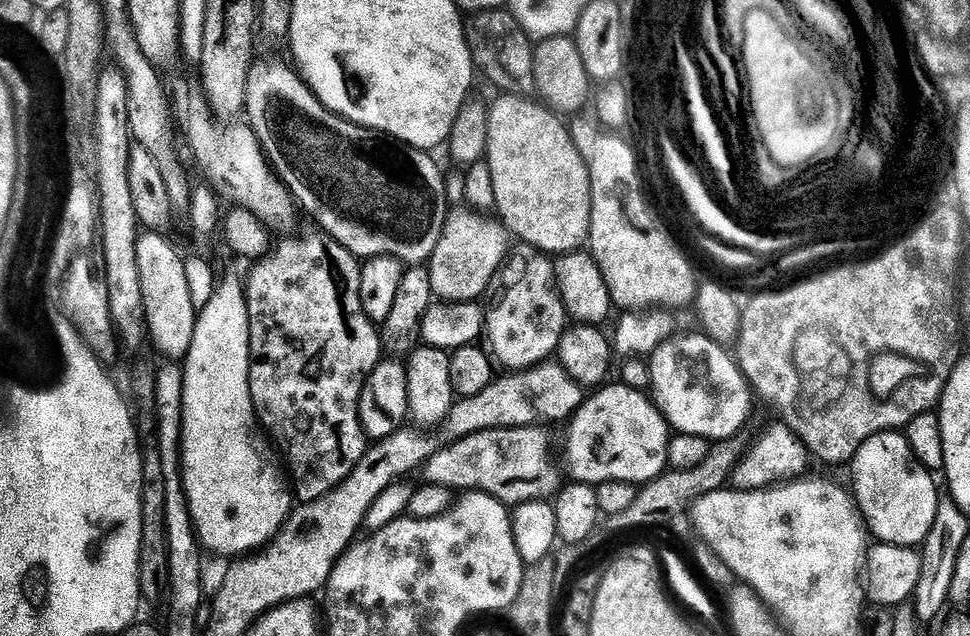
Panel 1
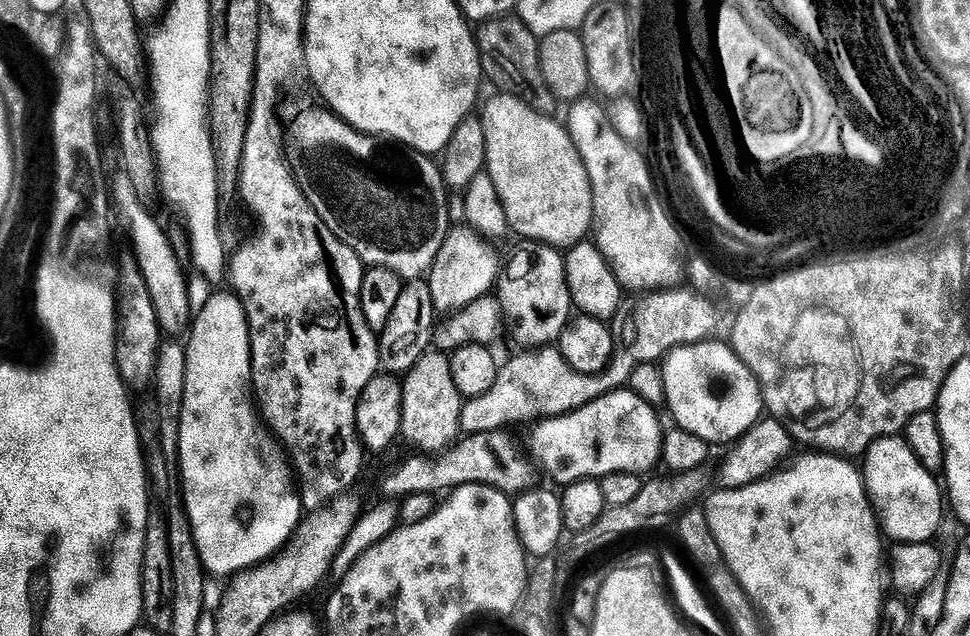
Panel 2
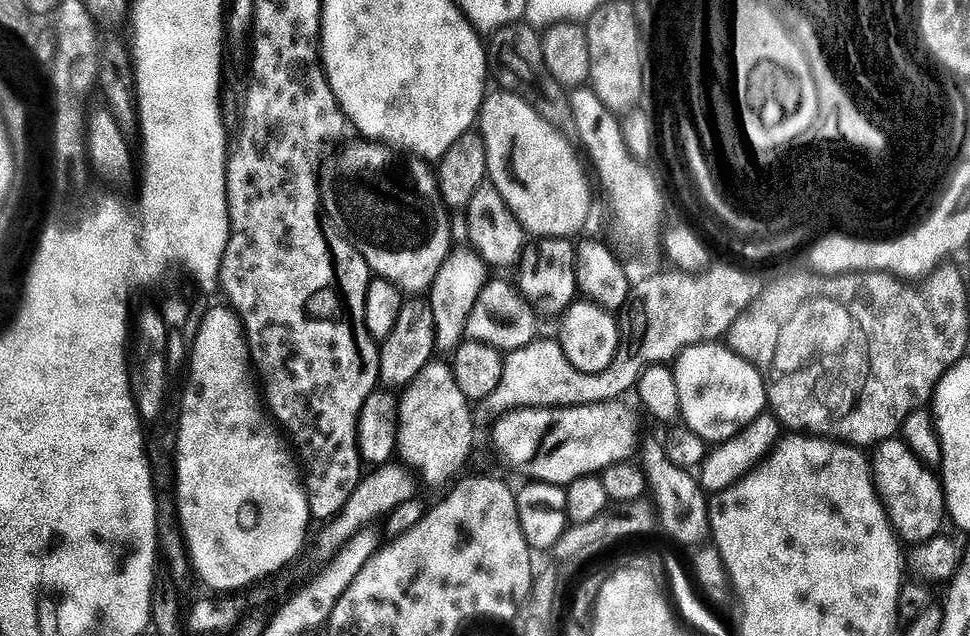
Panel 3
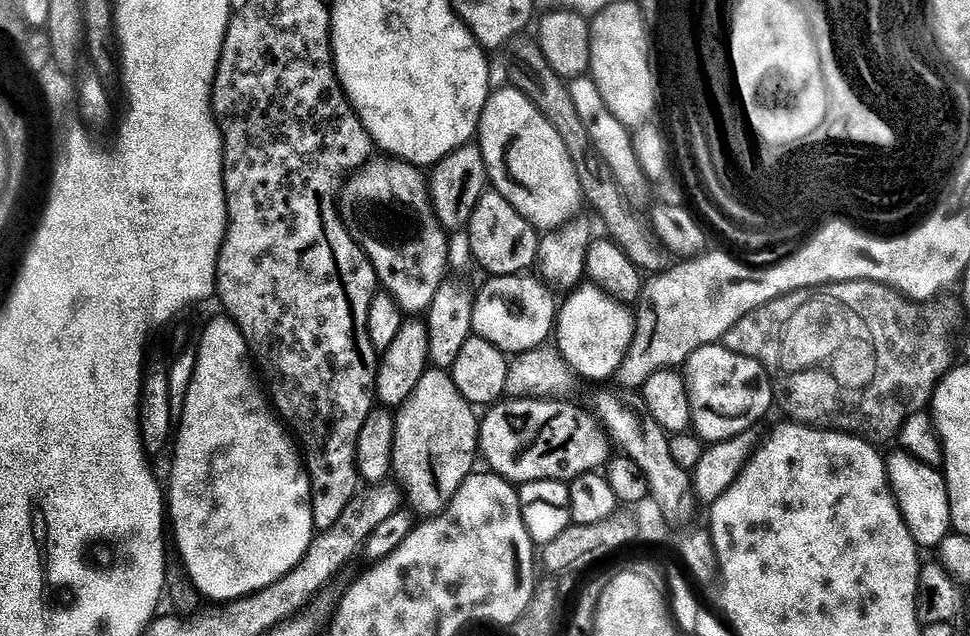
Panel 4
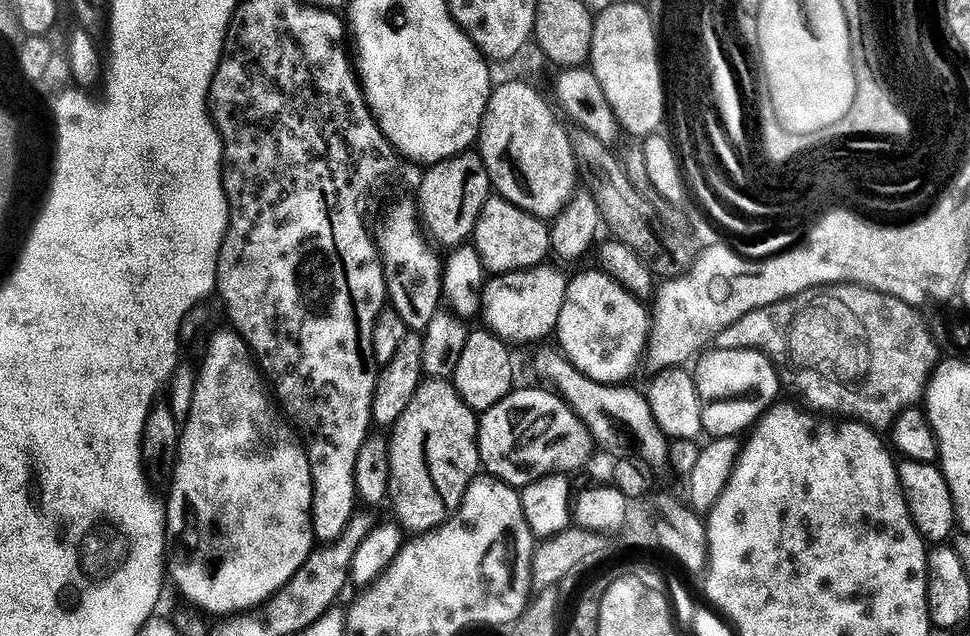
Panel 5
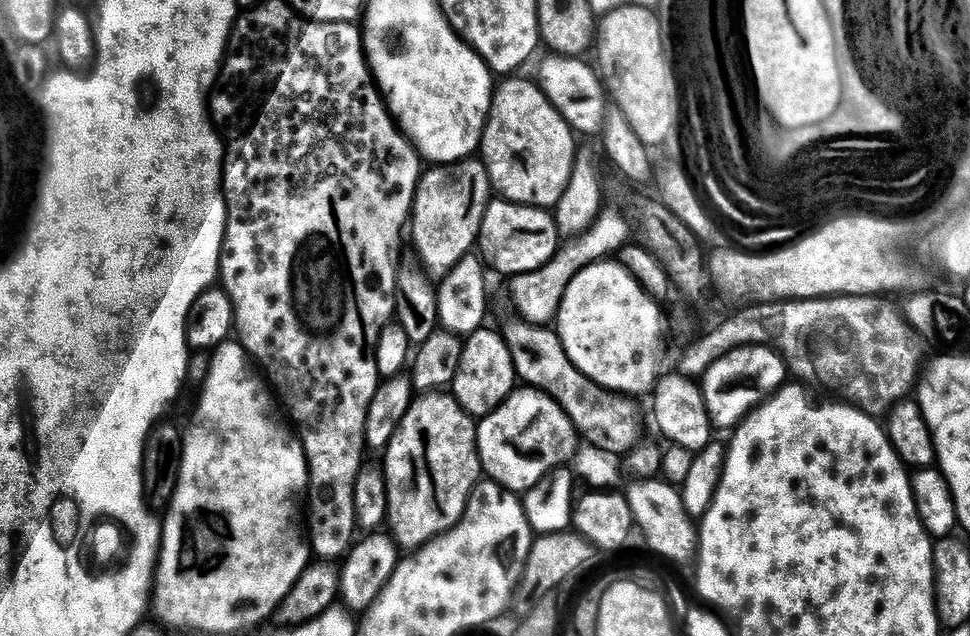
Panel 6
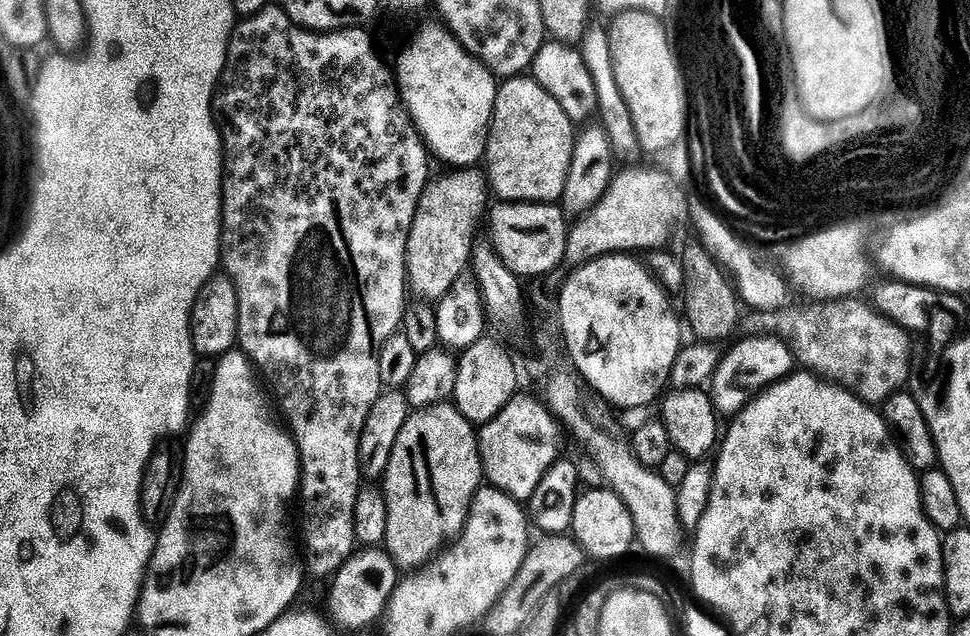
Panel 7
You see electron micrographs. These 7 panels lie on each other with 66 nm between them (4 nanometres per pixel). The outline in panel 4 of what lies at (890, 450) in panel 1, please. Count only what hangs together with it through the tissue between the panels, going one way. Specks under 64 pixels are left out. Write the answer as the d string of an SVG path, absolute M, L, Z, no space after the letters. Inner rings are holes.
M896 450L892 457L889 455L886 463L888 484L892 487L892 493L898 502L900 513L910 534L916 539L921 549L939 549L940 543L953 531L948 483L944 480L943 471L924 464L903 450Z

